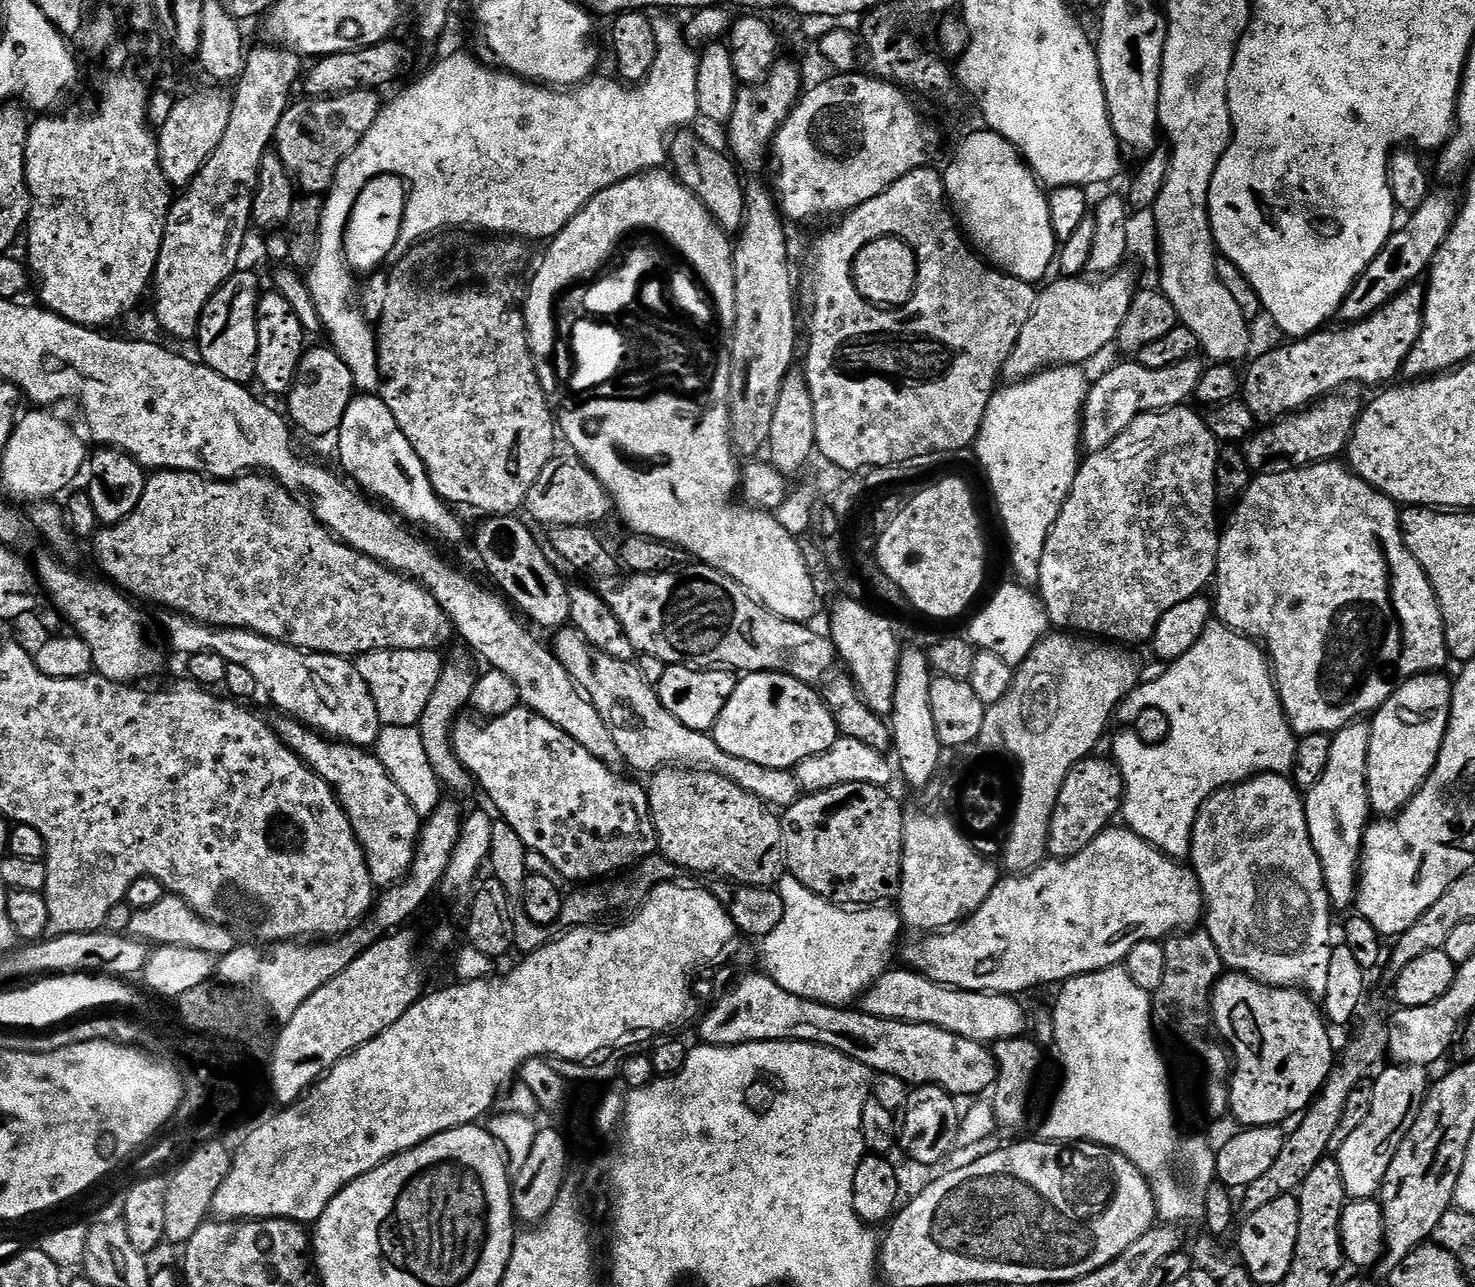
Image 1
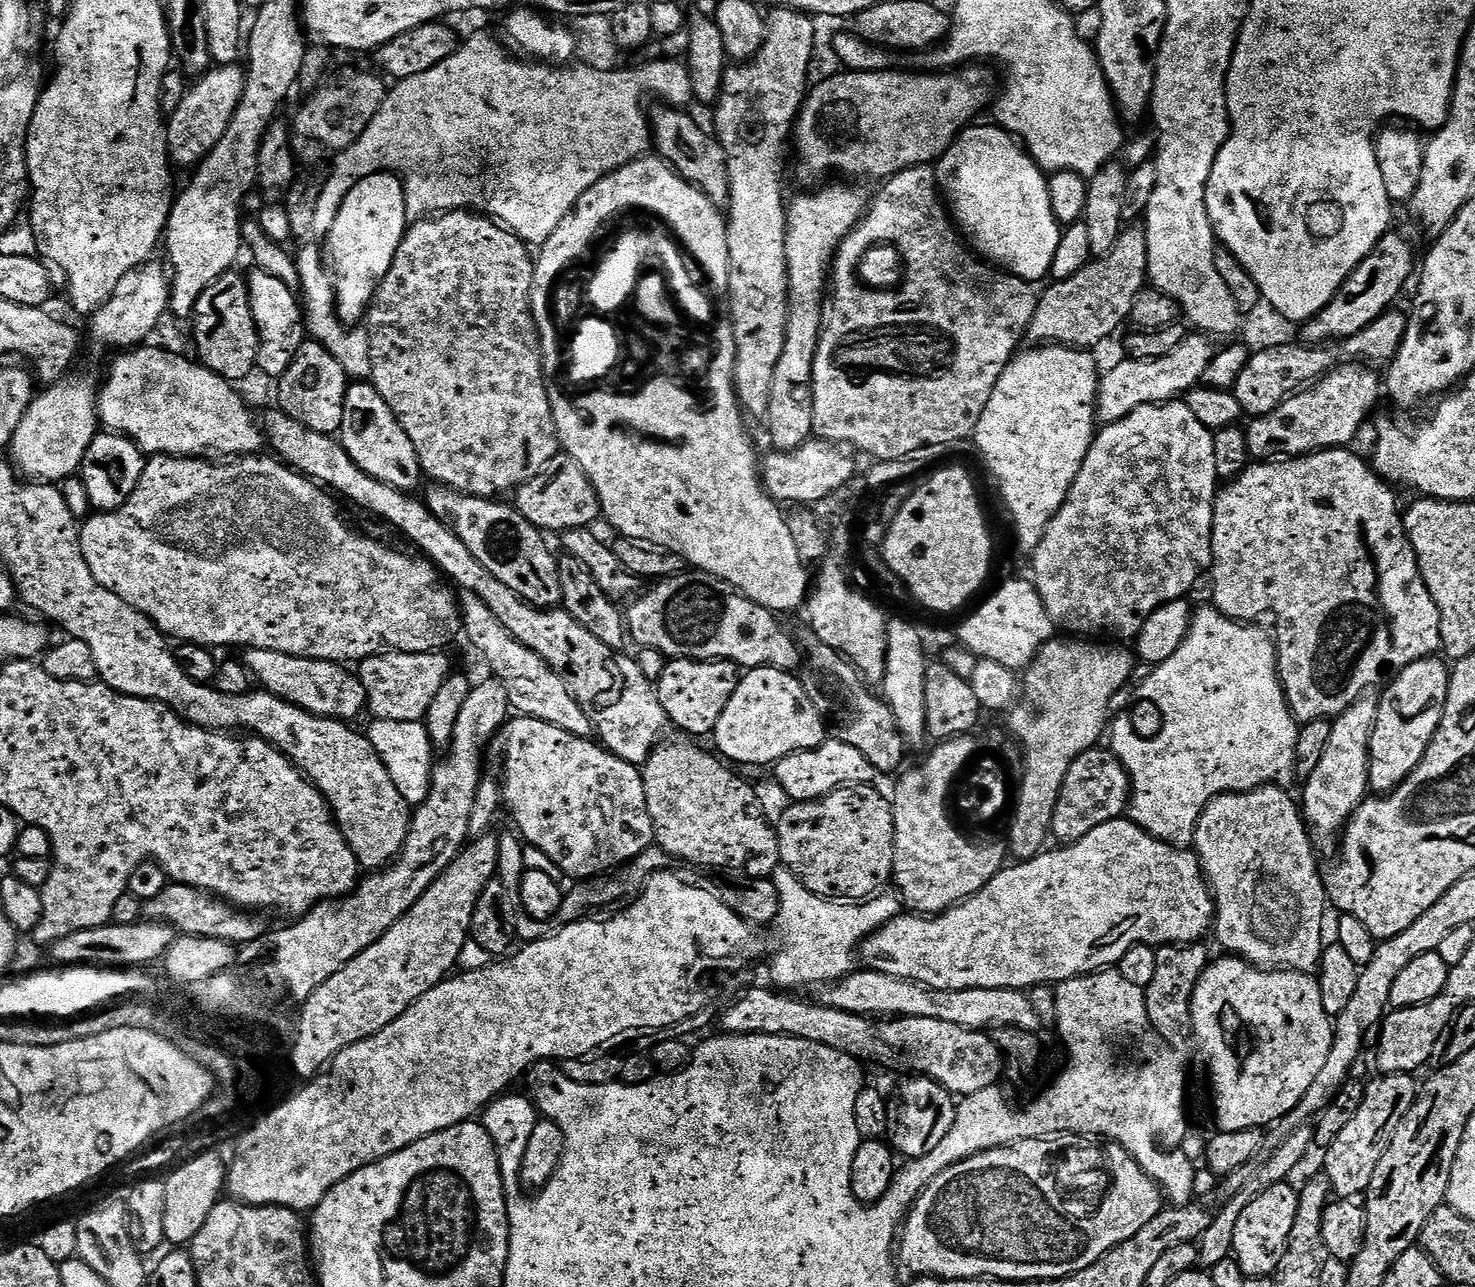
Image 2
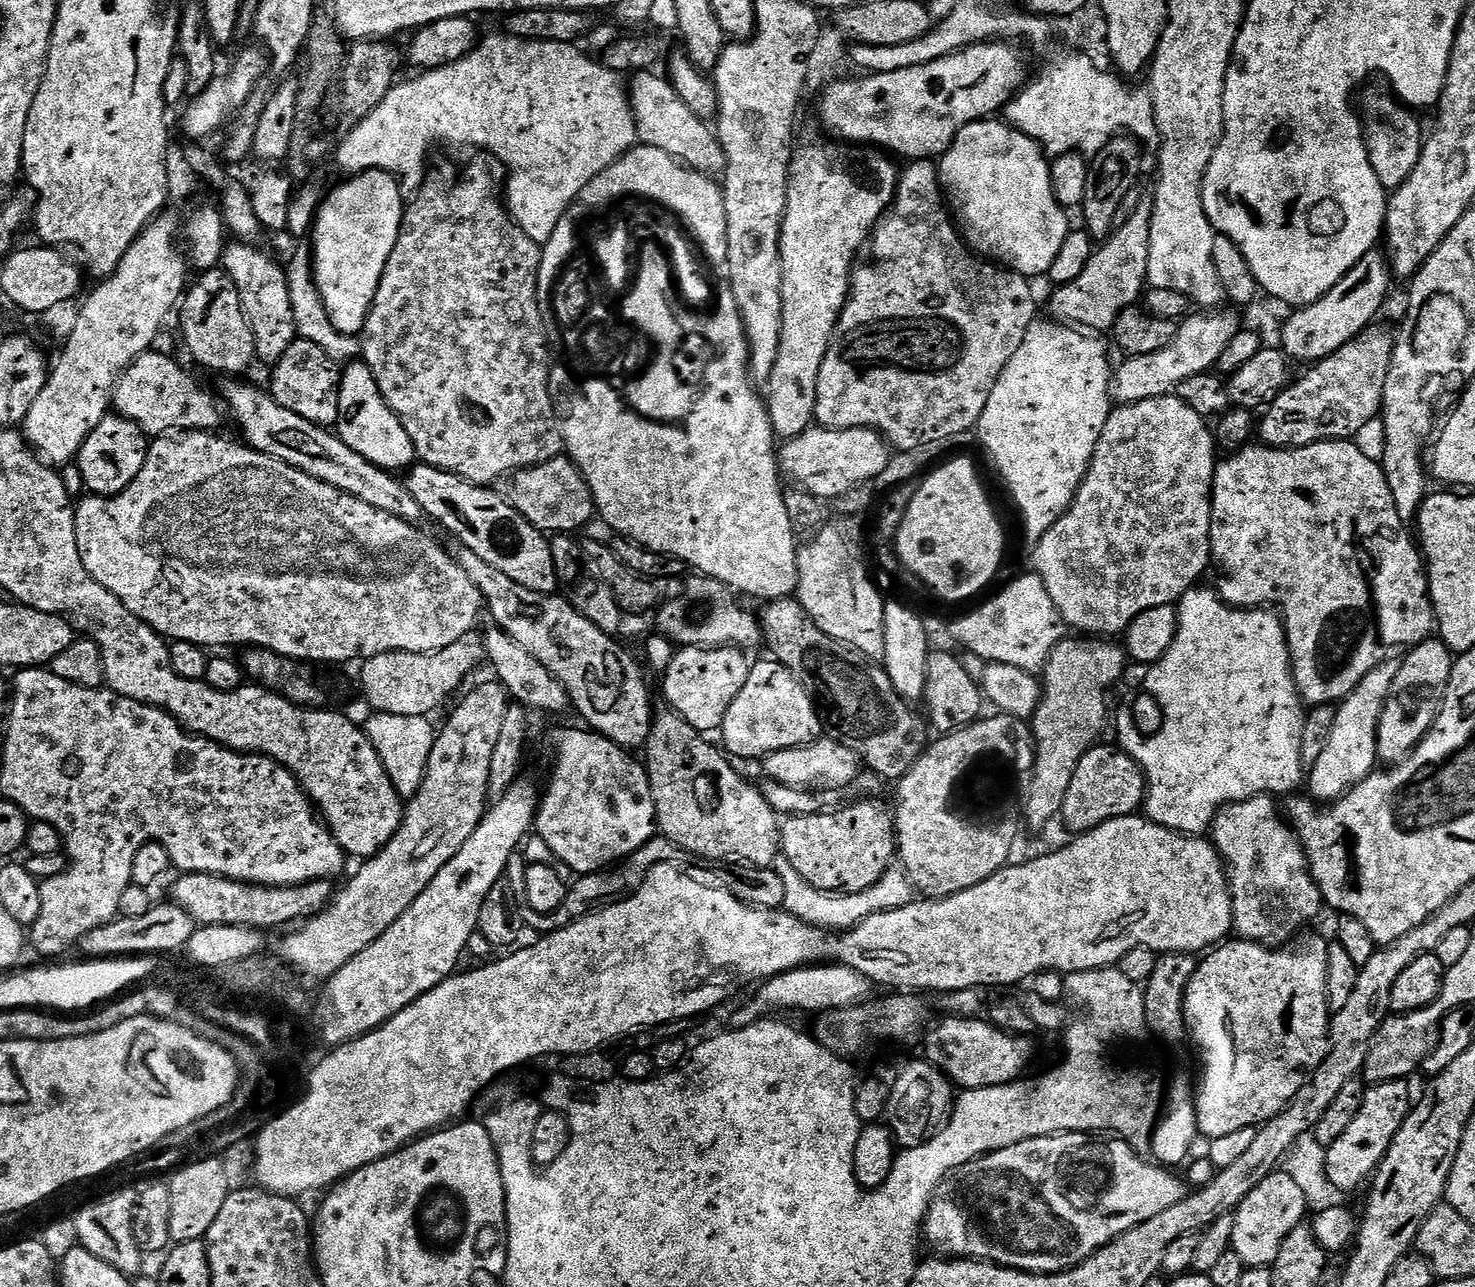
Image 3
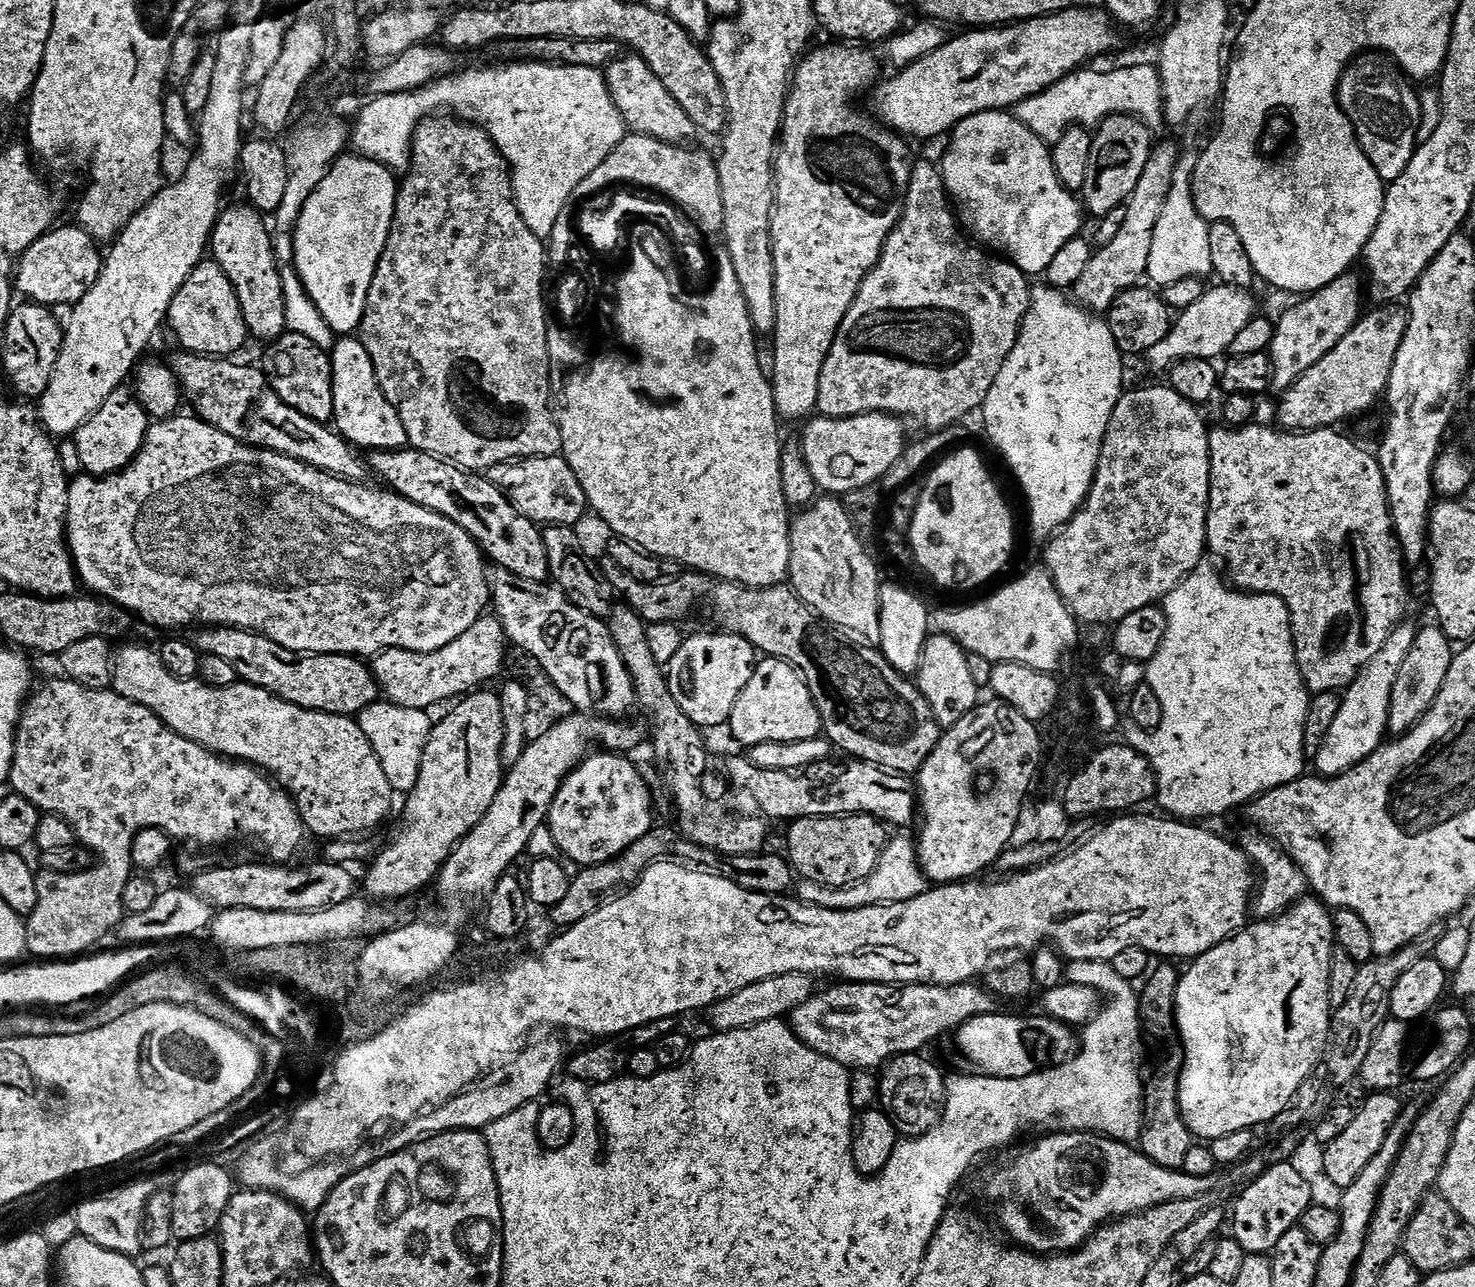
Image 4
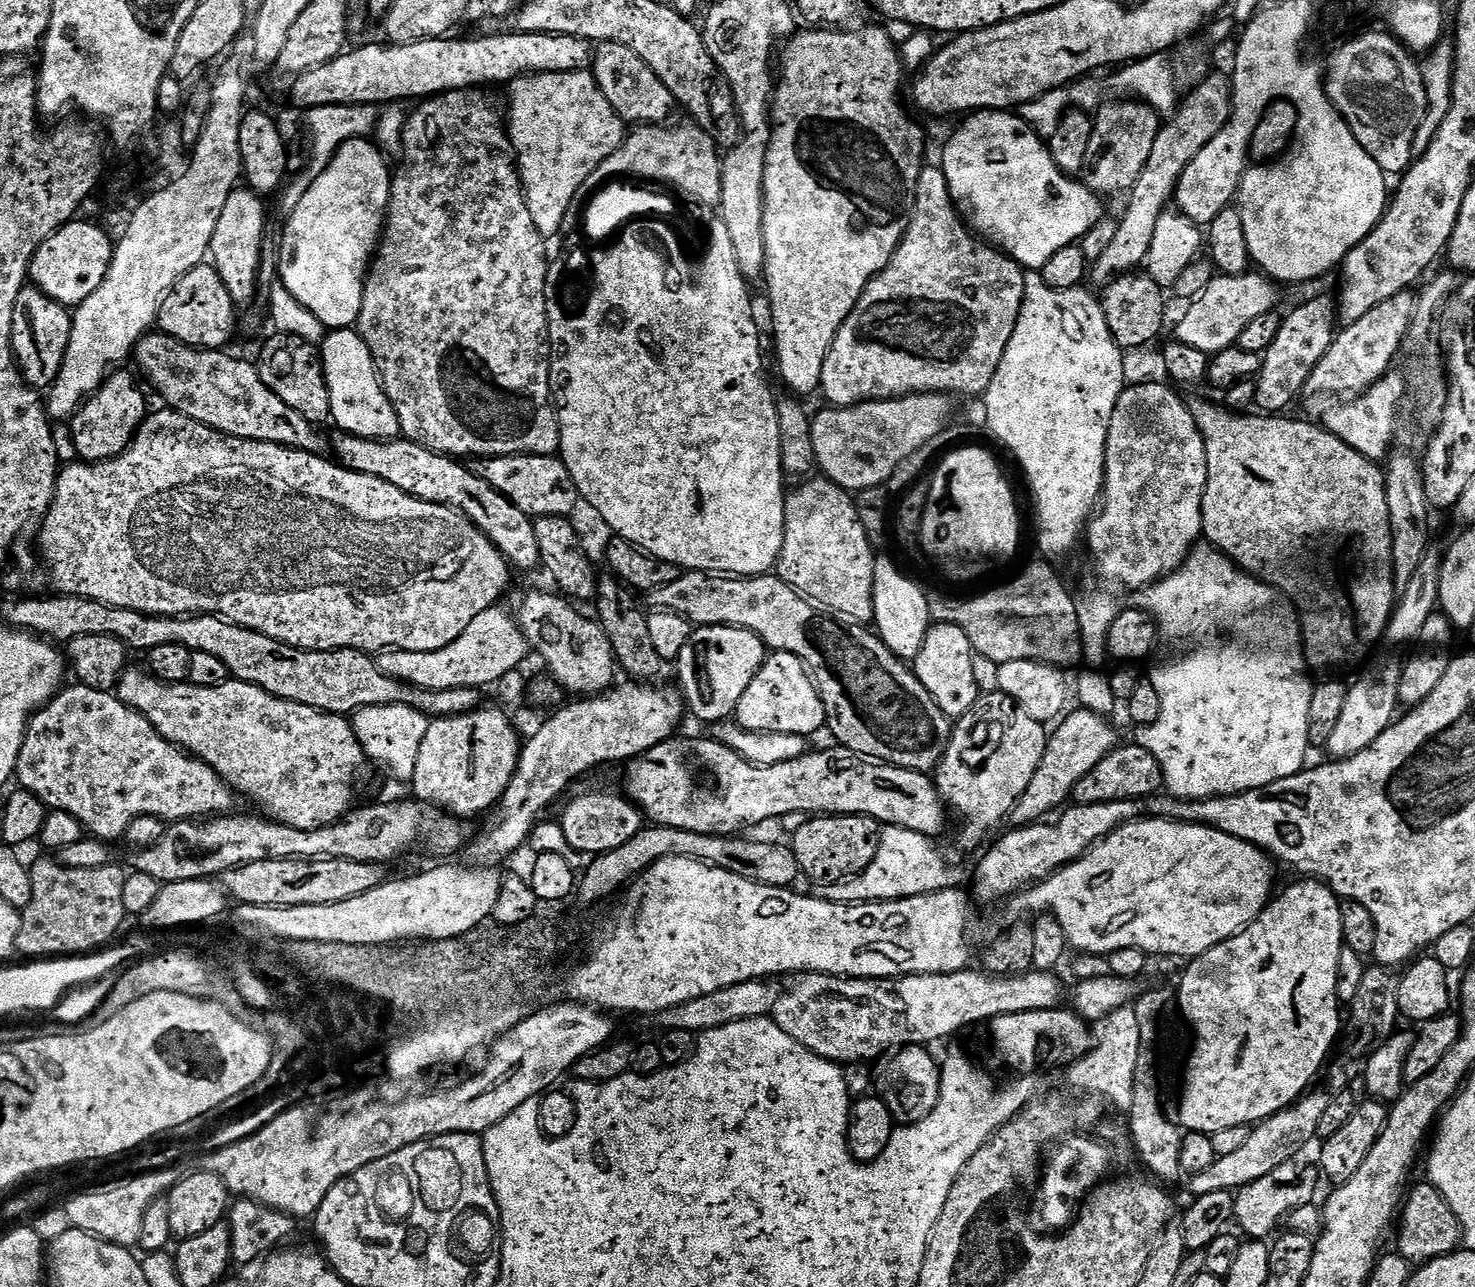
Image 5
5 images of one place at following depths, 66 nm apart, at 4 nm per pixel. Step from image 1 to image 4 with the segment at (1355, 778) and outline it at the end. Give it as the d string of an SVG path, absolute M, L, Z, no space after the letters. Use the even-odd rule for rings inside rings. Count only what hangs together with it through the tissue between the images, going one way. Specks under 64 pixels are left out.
M1401 622L1399 626L1392 631L1390 638L1362 666L1362 670L1352 679L1343 693L1338 710L1338 718L1334 718L1334 726L1326 733L1326 742L1322 742L1322 750L1314 753L1316 760L1315 771L1321 776L1340 776L1346 770L1358 766L1374 750L1378 750L1380 745L1385 743L1389 735L1388 719L1390 718L1390 698L1394 694L1394 682L1398 682L1398 670L1402 670L1402 662L1406 662L1406 654L1410 654L1410 646L1414 646L1417 625Z

